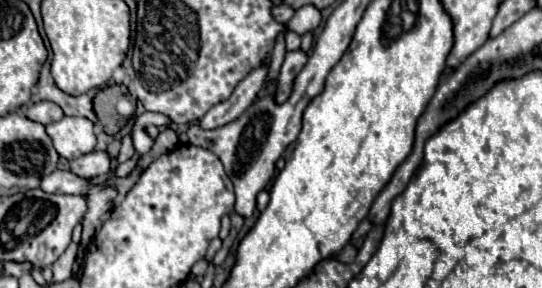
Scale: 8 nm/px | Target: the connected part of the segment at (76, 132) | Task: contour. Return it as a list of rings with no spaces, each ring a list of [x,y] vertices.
[[[64,116],[62,120],[48,124],[46,130],[56,146],[56,152],[68,160],[84,156],[96,146],[94,124],[88,118]]]

